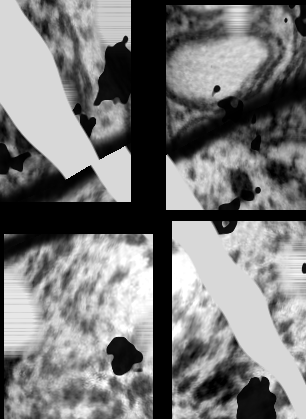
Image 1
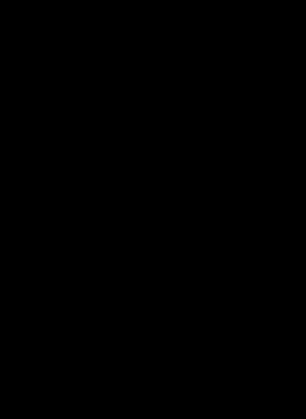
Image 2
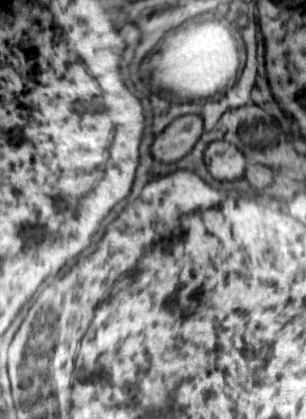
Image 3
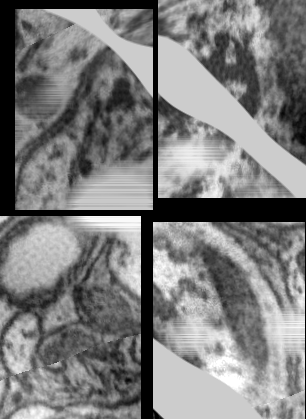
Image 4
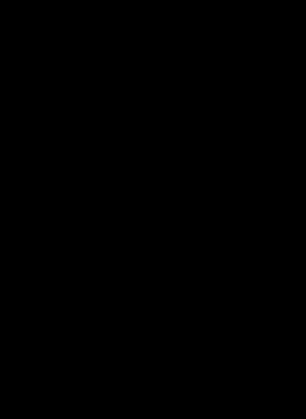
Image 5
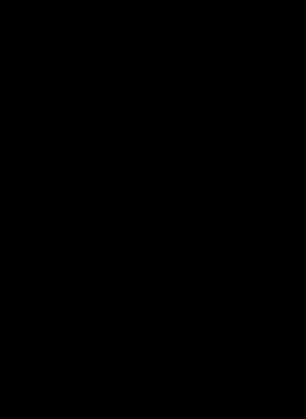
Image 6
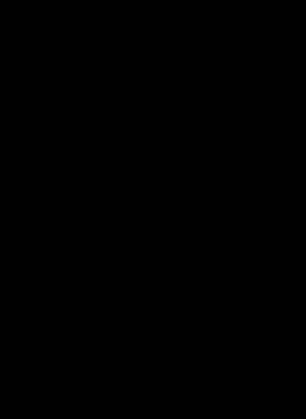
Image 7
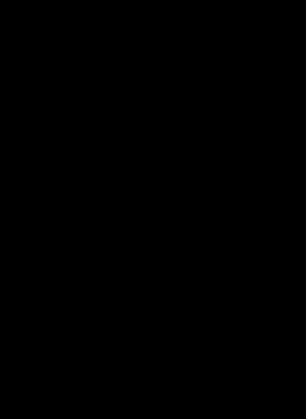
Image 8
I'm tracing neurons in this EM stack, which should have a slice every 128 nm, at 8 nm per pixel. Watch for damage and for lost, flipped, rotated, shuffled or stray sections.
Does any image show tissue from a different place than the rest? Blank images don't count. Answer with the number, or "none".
none

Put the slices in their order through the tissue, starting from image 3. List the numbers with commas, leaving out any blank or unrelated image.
3, 1, 4

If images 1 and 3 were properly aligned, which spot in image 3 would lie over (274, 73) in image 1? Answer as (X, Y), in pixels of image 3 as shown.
(256, 65)

